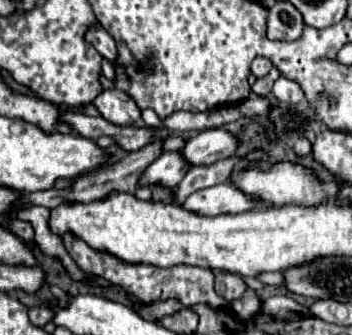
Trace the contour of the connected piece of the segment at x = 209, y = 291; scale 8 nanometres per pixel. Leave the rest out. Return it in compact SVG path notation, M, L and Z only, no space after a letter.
M64 235L62 241L64 241L70 257L76 261L76 265L82 271L94 273L98 277L104 277L110 283L126 287L130 293L134 293L144 303L158 301L158 299L168 299L168 297L178 297L186 307L192 307L196 303L208 303L213 309L230 307L230 303L214 293L214 275L212 275L210 269L190 267L190 265L176 265L176 267L170 267L170 269L160 269L160 267L154 267L154 265L128 265L128 263L108 255L108 253L90 249L84 241L74 239L72 235Z

